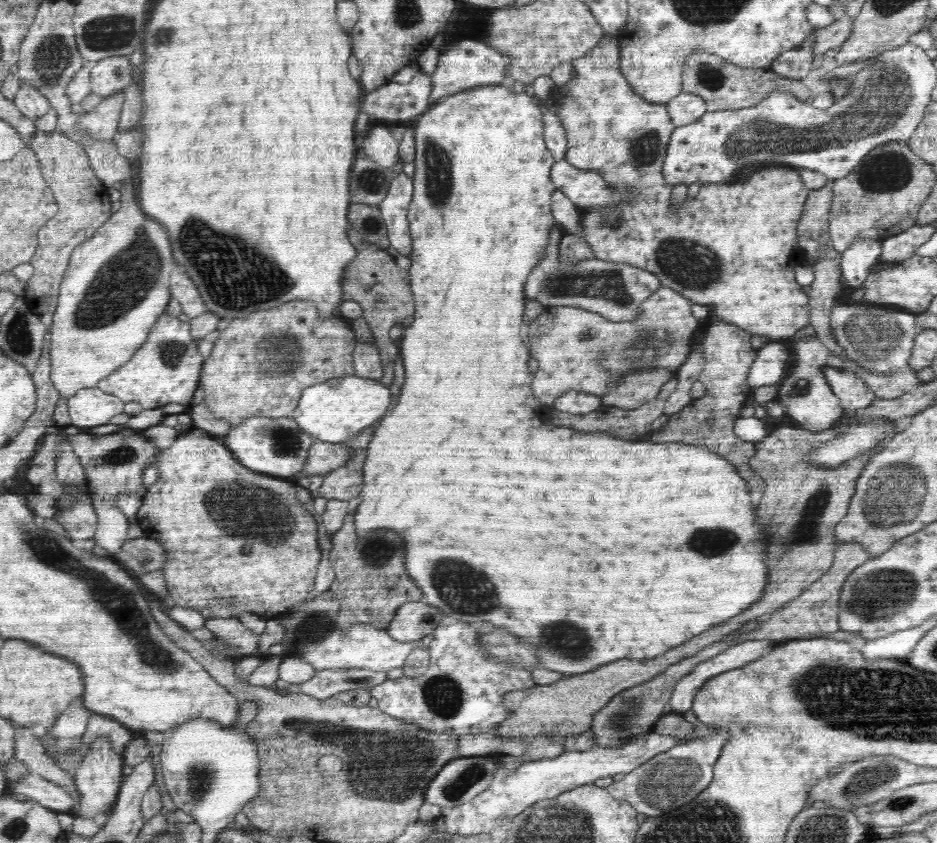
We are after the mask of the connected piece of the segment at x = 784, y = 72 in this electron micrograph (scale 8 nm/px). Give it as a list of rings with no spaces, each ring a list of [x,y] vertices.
[[[814,28],[813,34],[810,34],[807,40],[800,46],[788,49],[786,52],[780,54],[779,57],[776,57],[770,69],[782,77],[799,81],[808,76],[808,72],[813,69],[814,51],[812,51],[812,46],[814,46],[818,30],[820,29]]]

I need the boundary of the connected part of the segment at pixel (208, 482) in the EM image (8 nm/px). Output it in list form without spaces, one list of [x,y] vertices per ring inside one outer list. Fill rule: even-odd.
[[[196,430],[192,434],[186,432],[176,437],[170,448],[162,450],[160,456],[156,456],[158,458],[156,466],[158,466],[162,476],[160,476],[160,480],[156,480],[147,489],[146,494],[143,496],[142,506],[137,514],[138,522],[142,525],[144,536],[160,541],[164,549],[166,549],[168,558],[161,569],[164,571],[166,588],[176,605],[193,608],[204,612],[206,617],[212,618],[235,617],[242,611],[260,615],[264,620],[272,619],[276,616],[285,616],[286,612],[292,609],[296,603],[303,602],[308,593],[314,588],[316,569],[321,557],[321,551],[318,546],[318,534],[321,532],[317,523],[318,518],[314,515],[310,506],[302,504],[296,499],[294,490],[296,484],[293,481],[287,478],[264,475],[263,473],[254,472],[246,468],[246,466],[240,466],[241,462],[236,462],[230,450],[224,444],[220,444],[218,440],[221,440],[221,438],[216,438],[215,436],[214,438],[208,438],[202,430]],[[246,544],[252,546],[250,554],[242,554],[242,548]]]

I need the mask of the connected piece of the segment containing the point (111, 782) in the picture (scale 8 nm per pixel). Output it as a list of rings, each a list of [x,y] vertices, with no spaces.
[[[97,739],[92,742],[74,774],[76,791],[79,793],[79,804],[75,808],[74,816],[92,819],[94,816],[111,812],[124,779],[122,774],[124,765],[123,756],[112,752],[108,741]]]

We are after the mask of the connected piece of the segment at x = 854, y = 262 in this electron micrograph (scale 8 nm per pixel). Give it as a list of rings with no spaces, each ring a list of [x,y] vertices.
[[[861,239],[842,252],[841,276],[848,286],[862,286],[869,277],[870,269],[880,263],[882,242]]]

